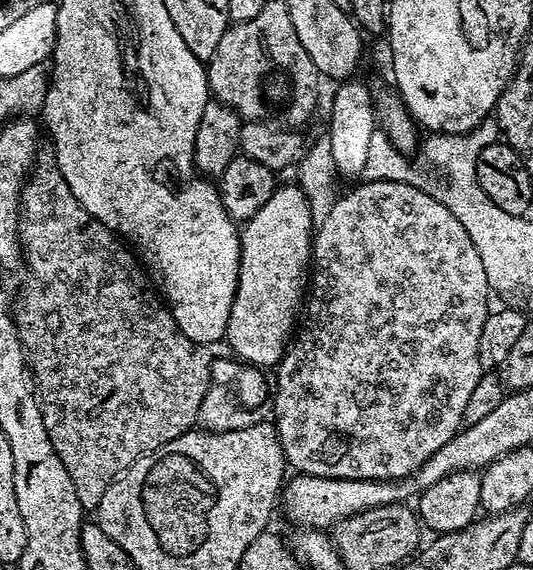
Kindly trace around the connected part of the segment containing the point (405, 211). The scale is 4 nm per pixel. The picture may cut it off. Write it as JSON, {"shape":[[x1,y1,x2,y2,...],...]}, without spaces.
{"shape":[[363,180,359,182,356,188,349,189,344,196,342,193,335,203,331,205,325,222,318,225,317,231,314,233,311,259,313,267,309,272,309,299,305,304,307,321,303,324,304,332,300,336,298,333,290,341,289,347,284,351,282,360,277,365,279,373,276,374,275,380,273,376,273,412,275,408,273,423,279,431,279,441,283,447,287,463,296,473,305,476,324,476,334,480,400,480,406,476,412,476,425,461,433,458,433,454,437,454,437,450,441,450,441,446,445,446,445,442,449,442,449,438,456,436,464,427,463,415,465,414,465,405,469,403,469,394,473,394,473,389,479,385,479,379,485,375,485,370,481,366,479,351,477,350,477,342,481,342,483,318,489,311,489,305,487,305,488,293,485,291,487,279,485,278,485,266,481,266,481,254,477,254,477,246,473,246,473,238,469,238,469,234,465,234,465,226,461,226,461,222,457,222,457,218,453,218,453,214,449,214,449,210,445,210,445,206,441,206,441,202,437,202,437,198,433,198,429,194,417,190,417,186,409,186,405,182]]}

